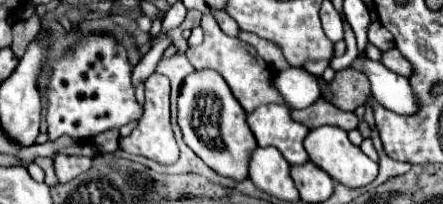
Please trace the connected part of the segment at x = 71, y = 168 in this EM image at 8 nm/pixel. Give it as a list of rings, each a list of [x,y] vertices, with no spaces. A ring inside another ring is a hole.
[[[55,155],[53,159],[53,167],[59,183],[67,183],[73,177],[77,177],[79,173],[83,173],[83,169],[89,167],[89,163],[91,157],[85,155]]]

